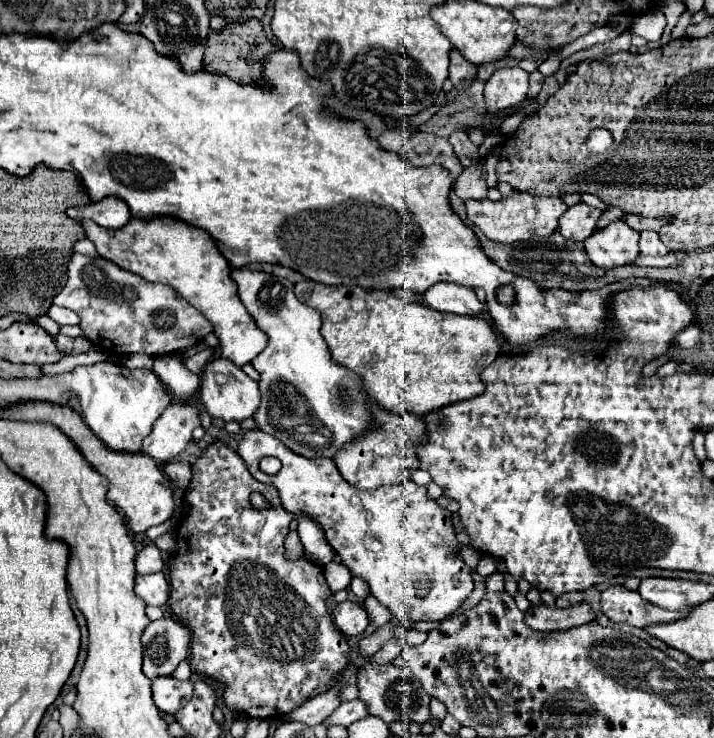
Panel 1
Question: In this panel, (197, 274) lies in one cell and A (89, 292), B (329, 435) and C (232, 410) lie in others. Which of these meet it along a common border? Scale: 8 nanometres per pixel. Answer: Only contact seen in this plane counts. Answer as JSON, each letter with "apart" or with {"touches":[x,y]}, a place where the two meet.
{"A":{"touches":[161,283]},"B":{"touches":[250,315]},"C":{"touches":[232,361]}}

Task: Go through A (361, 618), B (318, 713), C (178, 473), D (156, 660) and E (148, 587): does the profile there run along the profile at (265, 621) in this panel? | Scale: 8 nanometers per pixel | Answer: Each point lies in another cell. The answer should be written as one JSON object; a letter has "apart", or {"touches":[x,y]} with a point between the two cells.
{"A":{"touches":[338,627]},"B":{"touches":[295,708]},"C":{"touches":[191,477]},"D":{"touches":[189,630]},"E":{"touches":[169,590]}}

